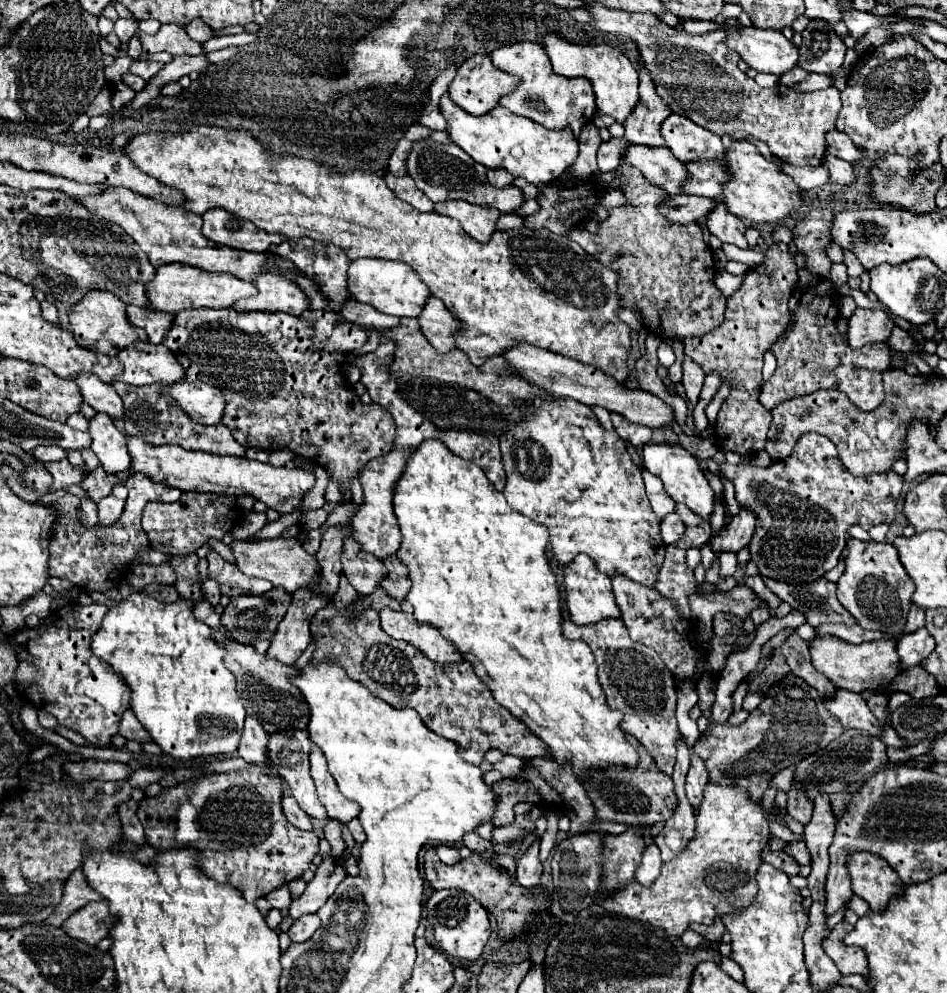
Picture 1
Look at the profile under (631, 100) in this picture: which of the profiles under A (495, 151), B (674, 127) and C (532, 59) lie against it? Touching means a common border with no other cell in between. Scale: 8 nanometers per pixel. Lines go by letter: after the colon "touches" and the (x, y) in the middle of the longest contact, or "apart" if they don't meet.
A: apart
B: apart
C: touches (572, 77)

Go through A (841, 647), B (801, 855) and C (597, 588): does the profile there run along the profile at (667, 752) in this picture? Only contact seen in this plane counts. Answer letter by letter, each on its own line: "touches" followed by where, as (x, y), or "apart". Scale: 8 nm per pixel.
A: apart
B: apart
C: touches (593, 622)

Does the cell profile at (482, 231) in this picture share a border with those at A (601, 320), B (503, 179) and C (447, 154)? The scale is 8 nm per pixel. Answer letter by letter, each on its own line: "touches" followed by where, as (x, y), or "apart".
A: touches (462, 227)
B: apart
C: touches (470, 202)

